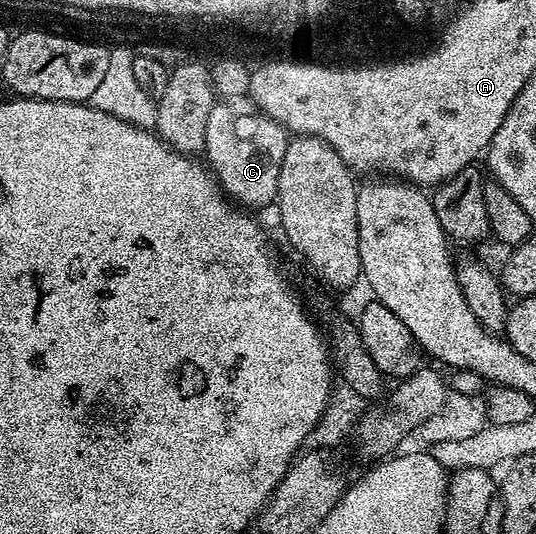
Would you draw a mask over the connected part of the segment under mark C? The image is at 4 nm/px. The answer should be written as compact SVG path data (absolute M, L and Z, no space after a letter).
M249 96L227 97L214 104L208 115L207 130L204 131L204 161L210 172L214 174L214 179L222 188L222 192L230 198L233 204L250 211L258 211L254 209L268 204L269 201L271 204L276 198L277 179L287 142L287 130L276 124L271 117L265 116Z

